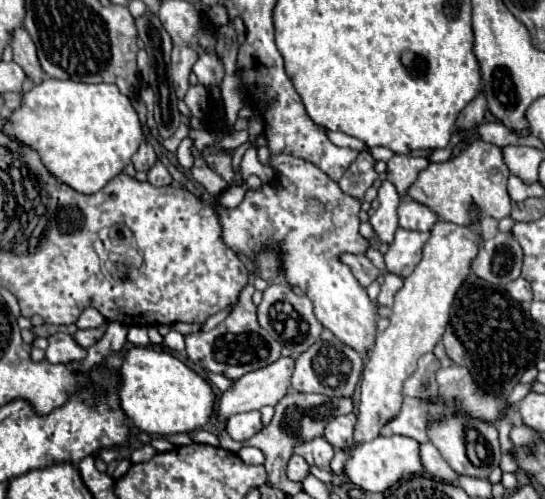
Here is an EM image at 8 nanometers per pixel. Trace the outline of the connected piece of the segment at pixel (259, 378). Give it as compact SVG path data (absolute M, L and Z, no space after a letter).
M280 358L276 360L274 364L268 364L260 370L254 370L254 372L248 372L244 374L242 378L234 380L232 382L232 388L222 392L222 396L218 398L218 420L224 422L228 420L230 416L238 414L238 412L250 412L250 410L260 410L262 406L270 404L270 406L276 406L278 400L286 394L288 386L290 386L290 376L292 376L292 370L294 370L294 358Z

